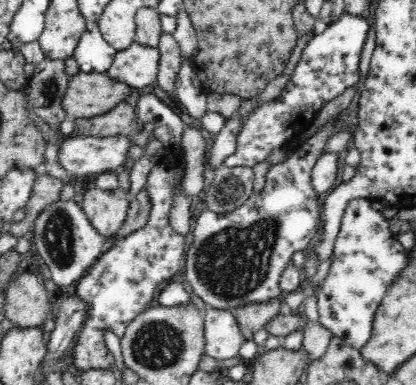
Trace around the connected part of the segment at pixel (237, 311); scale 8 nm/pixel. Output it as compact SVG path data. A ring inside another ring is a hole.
M273 298L232 309L245 340L253 340L254 334L271 318L279 314L280 303L281 298Z

